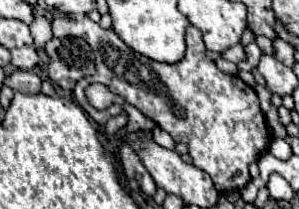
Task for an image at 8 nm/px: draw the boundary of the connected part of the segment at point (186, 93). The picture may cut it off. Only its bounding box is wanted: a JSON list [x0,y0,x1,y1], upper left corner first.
[52,16,272,192]

